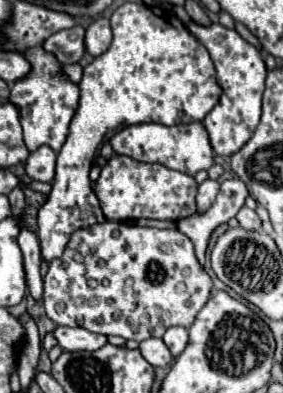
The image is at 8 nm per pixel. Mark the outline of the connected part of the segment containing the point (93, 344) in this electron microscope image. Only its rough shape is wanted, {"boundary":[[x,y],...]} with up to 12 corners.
{"boundary":[[56,327],[64,351],[96,351],[106,335],[84,327]]}

